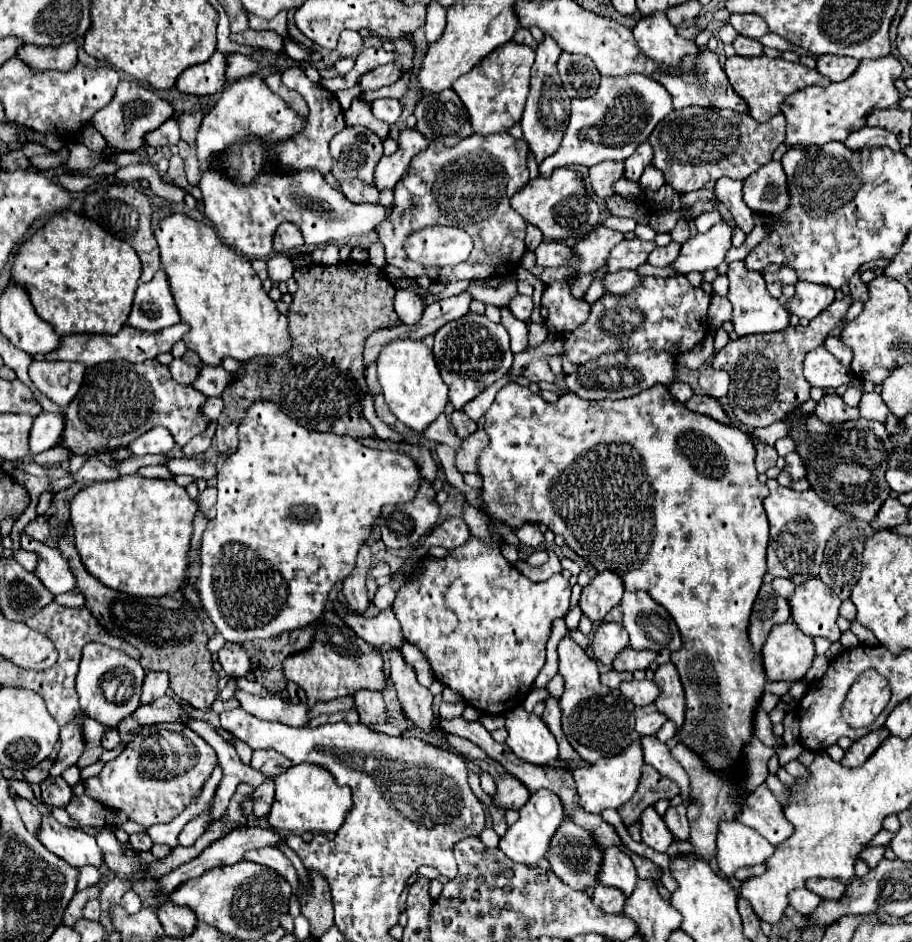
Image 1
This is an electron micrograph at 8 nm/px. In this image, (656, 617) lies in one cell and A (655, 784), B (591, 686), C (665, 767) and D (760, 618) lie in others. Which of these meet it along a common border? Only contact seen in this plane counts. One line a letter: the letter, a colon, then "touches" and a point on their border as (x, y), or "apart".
A: apart
B: apart
C: apart
D: apart

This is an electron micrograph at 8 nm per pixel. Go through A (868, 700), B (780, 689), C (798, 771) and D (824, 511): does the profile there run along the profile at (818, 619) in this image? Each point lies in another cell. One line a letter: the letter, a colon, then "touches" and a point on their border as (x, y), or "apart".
A: apart
B: apart
C: apart
D: touches (806, 580)

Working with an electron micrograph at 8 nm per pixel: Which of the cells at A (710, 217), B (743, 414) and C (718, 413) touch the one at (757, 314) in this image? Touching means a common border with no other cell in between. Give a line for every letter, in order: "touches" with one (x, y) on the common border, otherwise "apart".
A: apart
B: touches (778, 331)
C: apart

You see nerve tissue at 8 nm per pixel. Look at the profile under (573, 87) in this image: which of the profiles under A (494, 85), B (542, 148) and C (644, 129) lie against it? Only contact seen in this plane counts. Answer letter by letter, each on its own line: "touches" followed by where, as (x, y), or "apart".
A: apart
B: touches (560, 77)
C: touches (592, 94)

